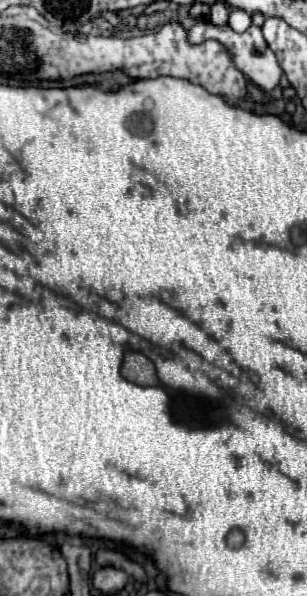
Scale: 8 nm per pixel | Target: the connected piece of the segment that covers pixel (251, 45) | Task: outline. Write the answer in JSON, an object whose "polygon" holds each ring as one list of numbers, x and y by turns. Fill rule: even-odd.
{"polygon":[[199,21,197,25,191,27,189,35,191,35,193,43,203,43,203,41,209,41,209,39,219,41,221,45,225,45,229,49,229,53,233,55,235,67,243,73,246,79,255,83,255,85,259,85,259,88,265,89,265,91,271,91,273,87,277,87,283,73,281,73,281,67,279,67,279,63,275,59,275,53,267,47,259,27,251,25,245,33,235,33,231,27,215,27,215,25,207,23,207,21]]}

